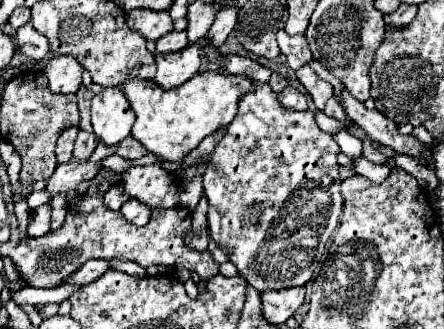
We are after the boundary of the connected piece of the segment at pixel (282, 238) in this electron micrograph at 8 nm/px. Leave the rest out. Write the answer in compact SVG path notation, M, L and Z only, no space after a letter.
M256 83L256 85L258 87L252 93L244 95L244 99L240 101L238 115L226 127L226 135L216 145L216 149L212 153L212 159L210 159L210 165L204 171L204 191L206 191L206 199L210 201L208 229L210 229L210 237L214 239L216 247L220 247L228 255L228 259L236 265L238 275L242 275L256 291L274 291L274 289L278 291L278 289L306 285L312 279L314 269L316 269L316 265L322 259L322 253L326 249L326 243L328 243L330 235L334 233L334 229L340 223L342 195L340 195L340 165L336 161L336 155L340 153L340 147L328 133L320 131L312 111L290 111L290 109L284 109L284 107L280 107L280 103L276 99L276 93L270 89L268 83Z

